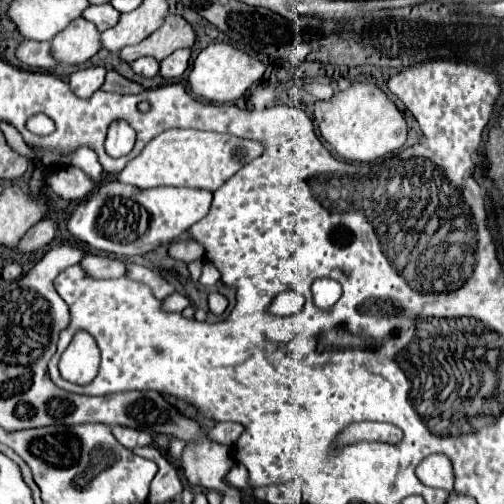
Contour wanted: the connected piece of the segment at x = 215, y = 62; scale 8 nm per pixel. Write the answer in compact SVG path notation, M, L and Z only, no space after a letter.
M211 44L205 50L199 52L199 56L193 62L193 70L189 72L189 88L191 94L197 98L203 98L213 104L227 104L233 100L239 100L241 96L247 94L247 90L261 80L265 72L265 64L251 58L249 54L237 50L231 44Z

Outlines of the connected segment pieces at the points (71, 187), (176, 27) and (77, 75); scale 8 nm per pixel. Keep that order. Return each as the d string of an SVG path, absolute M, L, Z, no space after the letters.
M79 168L53 170L51 178L47 176L47 186L63 200L83 200L93 190L91 180Z
M167 14L161 28L157 28L151 36L135 46L125 46L119 52L119 58L127 64L141 56L153 56L155 60L163 60L179 48L191 48L195 42L195 32L187 20L175 14Z
M83 68L77 70L69 76L69 88L81 96L81 98L89 98L93 92L97 92L101 88L101 84L105 82L105 68Z

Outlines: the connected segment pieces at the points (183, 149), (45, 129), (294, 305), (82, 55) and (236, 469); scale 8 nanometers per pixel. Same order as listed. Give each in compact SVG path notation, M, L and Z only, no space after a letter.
M173 128L161 132L143 148L139 156L129 160L129 164L117 174L117 180L123 184L137 186L141 190L157 186L189 186L215 192L241 166L257 158L261 152L263 146L253 140L235 138L231 134Z
M35 114L35 116L31 116L29 120L27 120L27 130L29 132L33 132L33 134L39 134L39 136L45 136L45 134L51 134L53 130L55 130L55 124L53 124L53 120L49 118L49 116L45 116L45 114Z
M281 292L271 304L269 304L269 314L273 316L291 316L297 314L303 306L303 296L297 292Z
M85 18L73 20L65 30L61 30L61 34L51 40L53 58L71 66L87 62L99 52L99 48L99 32L93 22L87 22Z
M235 464L235 466L227 472L225 480L227 480L227 484L231 484L231 486L235 486L235 488L247 488L247 486L249 486L249 484L247 484L247 470L245 470L245 466L241 466L241 464Z

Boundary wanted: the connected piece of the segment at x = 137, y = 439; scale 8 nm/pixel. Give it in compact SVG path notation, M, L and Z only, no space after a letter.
M113 426L111 428L113 436L125 446L125 448L135 448L135 446L149 446L151 444L151 436L143 430L135 430L135 428L127 428L127 426Z

